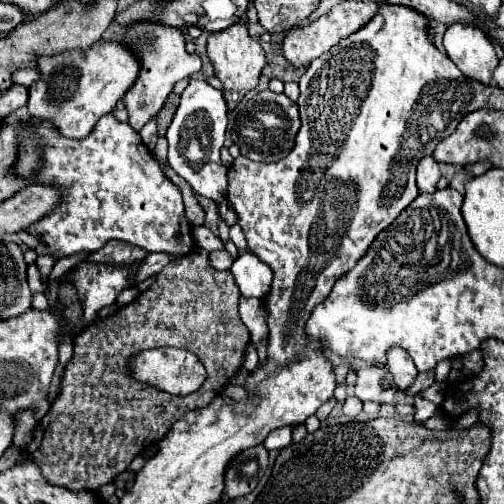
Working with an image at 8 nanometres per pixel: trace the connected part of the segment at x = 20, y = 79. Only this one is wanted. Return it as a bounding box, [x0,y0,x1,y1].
[14,69,40,87]

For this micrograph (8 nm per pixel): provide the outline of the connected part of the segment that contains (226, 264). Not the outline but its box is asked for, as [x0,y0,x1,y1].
[210,249,232,271]

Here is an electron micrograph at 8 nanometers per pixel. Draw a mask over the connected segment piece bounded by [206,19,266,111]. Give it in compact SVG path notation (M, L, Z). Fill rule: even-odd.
M240 19L238 23L234 23L232 27L218 31L218 33L210 33L208 37L208 59L216 71L216 77L222 81L224 85L224 97L228 103L228 109L232 111L240 99L258 85L258 77L266 65L266 53L262 49L262 45L250 37L248 33L248 25L244 19Z

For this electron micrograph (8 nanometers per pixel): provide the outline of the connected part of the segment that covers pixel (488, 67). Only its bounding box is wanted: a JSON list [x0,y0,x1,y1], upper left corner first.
[444,23,498,85]

